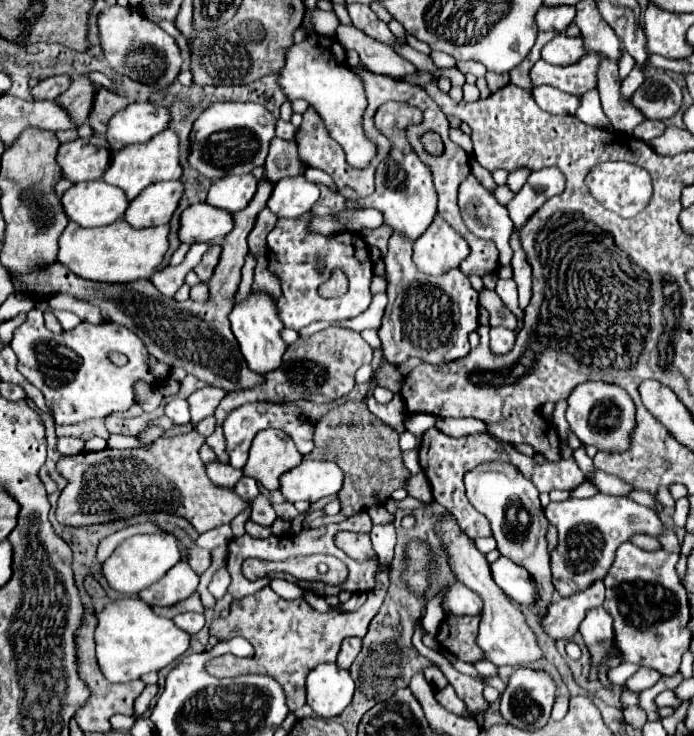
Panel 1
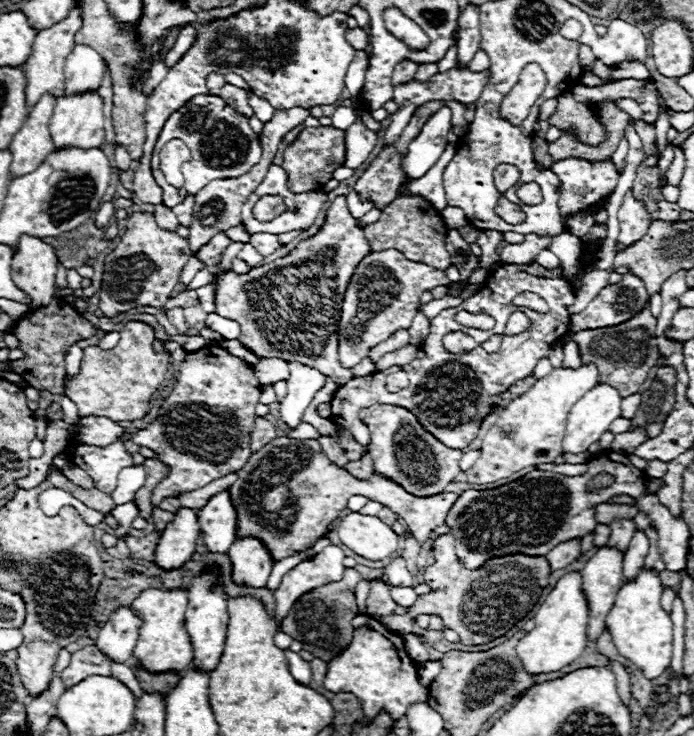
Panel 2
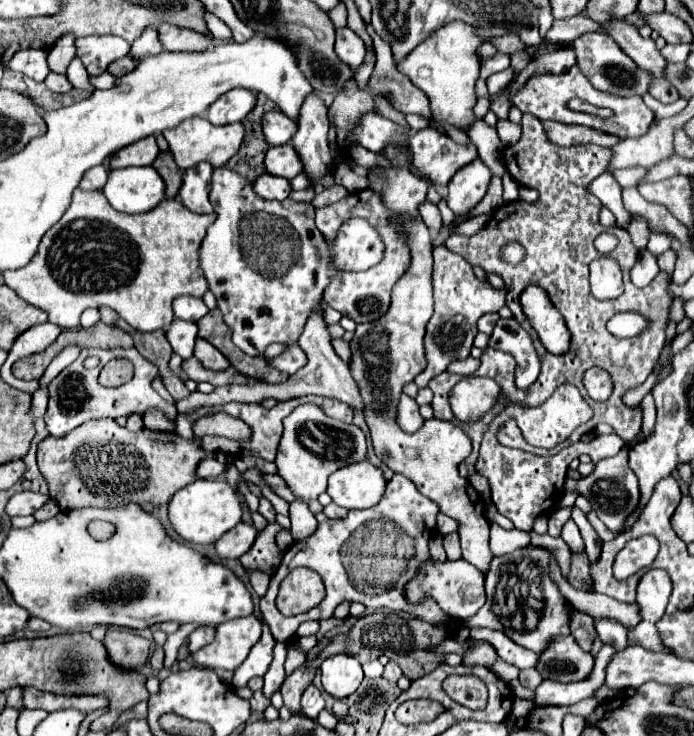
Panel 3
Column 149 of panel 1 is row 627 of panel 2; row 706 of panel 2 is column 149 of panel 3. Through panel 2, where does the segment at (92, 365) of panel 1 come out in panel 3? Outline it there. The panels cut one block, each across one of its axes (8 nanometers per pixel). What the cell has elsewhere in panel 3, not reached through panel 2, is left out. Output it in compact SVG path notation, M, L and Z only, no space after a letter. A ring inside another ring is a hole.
M86 348L80 352L78 360L66 368L50 386L50 404L48 404L48 410L46 410L46 426L50 430L52 436L64 436L68 434L70 430L74 430L76 426L92 420L92 418L120 418L120 416L128 416L128 414L144 414L146 410L150 408L160 408L166 412L166 416L170 416L170 420L176 418L176 406L162 400L150 386L150 382L154 380L154 376L158 374L158 368L148 362L144 356L140 356L140 352L136 348L130 348L130 350L122 350L122 348L116 348L116 350L100 350L100 348ZM88 356L98 356L100 358L100 366L94 368L94 370L86 370L82 366L84 358ZM120 356L126 356L132 364L134 364L134 378L120 386L120 388L104 388L98 384L98 374L102 370L102 366L112 360L112 358L120 358Z

